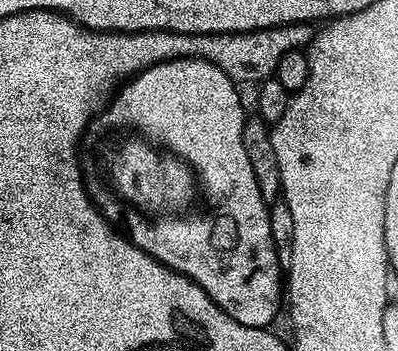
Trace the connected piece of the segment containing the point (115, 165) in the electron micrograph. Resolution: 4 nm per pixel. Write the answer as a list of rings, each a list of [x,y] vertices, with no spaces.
[[[182,56],[170,58],[167,62],[156,62],[154,66],[149,66],[145,70],[140,70],[138,74],[132,75],[112,95],[108,105],[96,115],[96,125],[105,126],[101,130],[101,139],[90,150],[82,149],[79,161],[82,175],[87,176],[90,198],[110,223],[117,224],[120,218],[125,221],[126,228],[124,229],[127,231],[130,242],[136,244],[139,249],[147,252],[155,260],[159,260],[165,266],[171,267],[175,272],[199,284],[199,288],[203,288],[203,292],[207,292],[207,296],[211,296],[211,300],[215,300],[215,304],[219,304],[219,308],[223,308],[223,312],[227,312],[231,320],[239,320],[239,324],[248,326],[269,328],[274,325],[272,322],[277,309],[280,306],[282,309],[283,306],[283,271],[279,260],[276,259],[276,250],[272,244],[271,223],[268,219],[269,206],[259,192],[255,172],[251,172],[251,164],[243,148],[243,128],[247,121],[247,113],[245,114],[245,106],[241,103],[241,94],[237,90],[240,90],[238,83],[229,78],[227,72],[223,72],[223,68],[219,68],[205,58]]]

